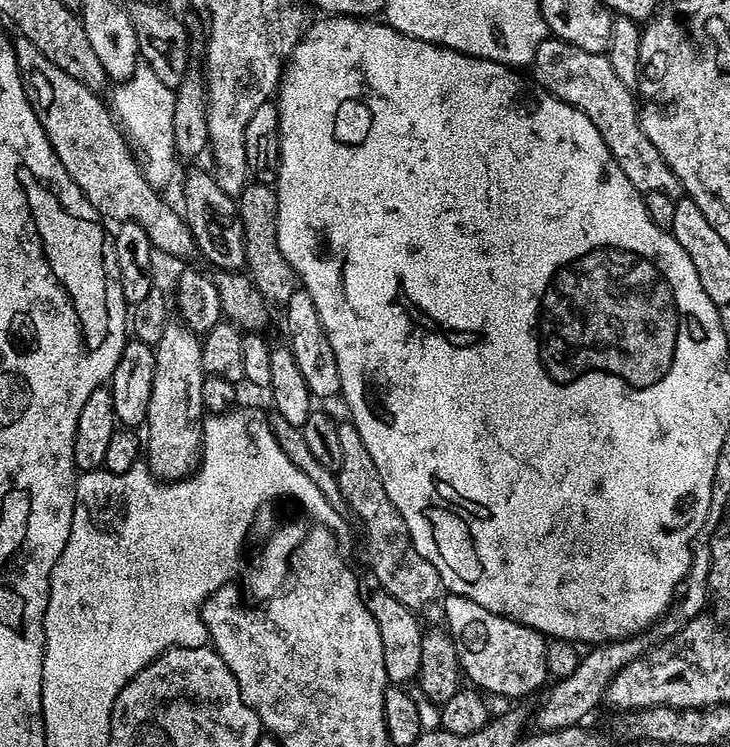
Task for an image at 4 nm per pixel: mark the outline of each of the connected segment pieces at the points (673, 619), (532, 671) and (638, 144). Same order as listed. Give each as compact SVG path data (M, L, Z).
M703 542L697 543L692 549L691 566L682 586L682 595L679 595L673 605L665 612L655 624L643 632L627 636L620 640L608 641L605 644L593 645L581 657L573 674L566 678L557 679L538 712L538 722L541 731L560 731L564 728L577 727L597 705L603 701L608 684L623 673L625 666L636 661L645 652L651 651L665 640L677 635L696 616L703 615L708 600L710 602L710 589L708 587L709 574L712 570L713 549Z
M448 594L443 597L442 607L443 623L456 644L461 673L467 679L469 676L477 689L496 696L528 696L549 679L546 640L536 629L527 628L508 616L494 614L486 610L486 606L470 602L470 598Z
M549 38L538 46L530 65L530 76L551 96L557 96L562 102L582 110L586 118L598 126L598 134L602 134L602 142L606 142L618 166L622 166L622 174L634 182L641 194L662 190L662 194L670 194L673 198L681 195L682 189L674 170L670 170L662 154L658 154L658 146L654 146L642 130L641 109L638 104L636 108L637 97L634 92L632 97L628 89L631 87L614 74L614 66L610 66L607 55L582 50L565 40Z

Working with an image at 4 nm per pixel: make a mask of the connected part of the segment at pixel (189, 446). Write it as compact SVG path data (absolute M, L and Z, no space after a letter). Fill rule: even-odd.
M170 322L162 342L155 344L154 351L154 390L150 394L146 421L146 463L149 472L158 480L183 480L196 471L202 459L206 419L202 406L202 382L206 373L202 366L200 340L197 333L184 323Z

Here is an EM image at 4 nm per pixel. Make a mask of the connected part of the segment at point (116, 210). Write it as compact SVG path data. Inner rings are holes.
M17 35L14 47L16 61L30 89L36 116L46 130L46 138L50 138L50 146L54 154L58 154L58 162L66 166L66 174L74 178L90 206L94 206L105 221L135 221L140 224L156 252L165 252L168 256L196 256L195 238L185 217L177 209L176 213L144 177L141 161L134 155L109 105L105 101L104 105L97 93L82 86L78 78L70 78L66 70L58 70L58 66L44 57L26 37Z

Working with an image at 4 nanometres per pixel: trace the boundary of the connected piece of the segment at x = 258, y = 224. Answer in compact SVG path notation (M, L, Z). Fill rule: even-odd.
M259 182L245 184L238 197L238 207L245 238L247 275L251 276L254 286L269 305L288 304L290 294L298 291L298 277L278 246L278 198L275 187Z

